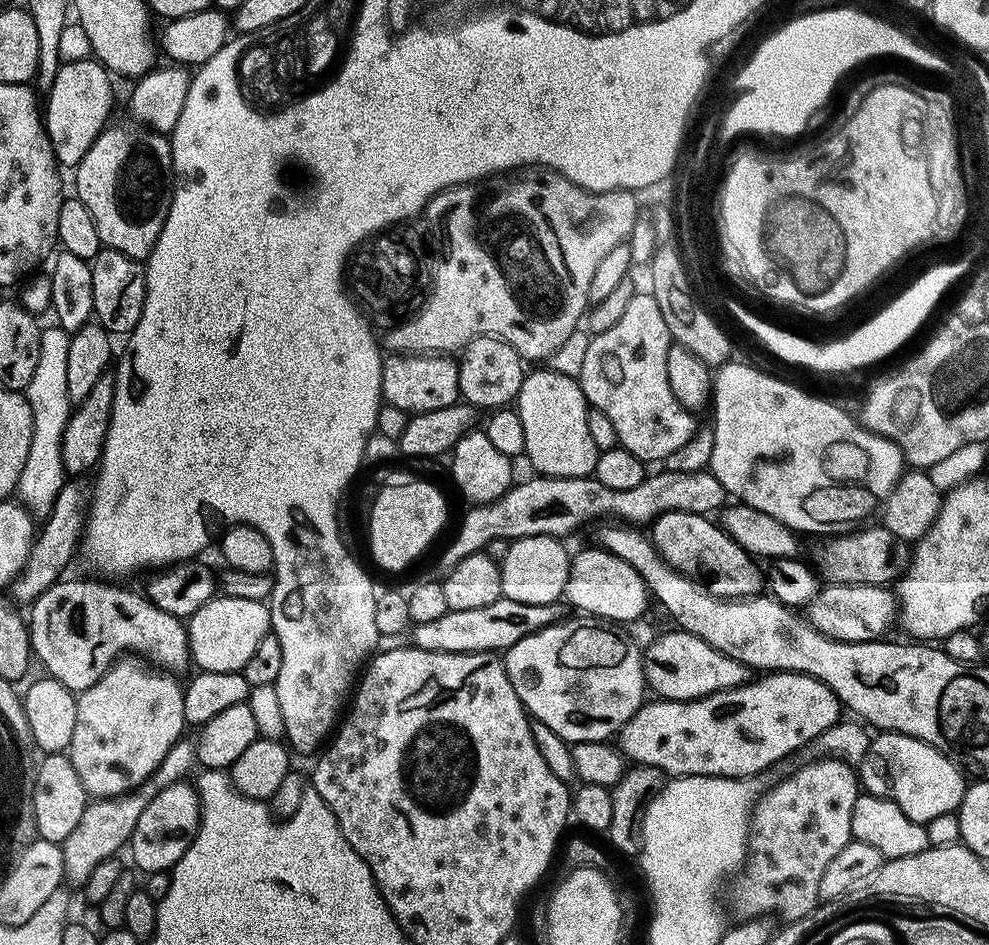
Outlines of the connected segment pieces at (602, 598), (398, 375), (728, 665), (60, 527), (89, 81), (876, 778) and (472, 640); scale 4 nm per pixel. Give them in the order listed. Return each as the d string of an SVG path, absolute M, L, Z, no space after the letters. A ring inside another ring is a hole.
M591 546L573 555L568 562L568 577L564 587L563 599L569 609L577 608L580 612L589 612L592 616L601 616L601 621L636 620L648 608L650 593L644 580L630 566L602 547ZM572 607L572 608L571 608Z
M392 354L383 361L380 379L383 403L398 406L398 410L415 414L442 410L460 400L458 386L459 363L444 354Z
M677 628L671 631L660 635L642 654L645 683L659 699L696 700L747 683L750 670L737 659L715 650L697 635Z
M74 478L61 488L50 515L44 520L43 530L41 527L35 537L25 566L8 587L8 593L11 594L9 597L17 605L31 605L50 585L57 583L64 574L62 572L69 564L75 548L77 551L83 537L84 525L87 523L88 509L91 507L92 488L89 481L88 484L86 481L84 478Z
M95 58L61 63L52 88L46 92L48 104L46 100L46 111L43 113L57 165L65 169L68 167L68 170L75 169L104 131L110 120L108 115L112 112L112 81L108 69Z
M881 731L871 741L858 764L858 780L863 791L870 796L892 800L914 822L926 825L938 814L956 812L964 801L965 773L937 748L925 740L903 736L901 732Z
M501 598L498 602L490 602L490 606L478 606L478 610L454 610L442 614L442 618L434 618L431 622L412 624L410 628L411 647L427 652L494 652L503 653L514 642L522 642L530 634L558 624L565 619L566 608L563 603L535 604L534 602L514 602Z

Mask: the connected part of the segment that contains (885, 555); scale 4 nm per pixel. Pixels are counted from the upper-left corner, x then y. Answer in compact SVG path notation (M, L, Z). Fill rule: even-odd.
M882 524L827 537L817 546L814 562L817 575L827 584L889 585L903 575L911 563L911 547Z

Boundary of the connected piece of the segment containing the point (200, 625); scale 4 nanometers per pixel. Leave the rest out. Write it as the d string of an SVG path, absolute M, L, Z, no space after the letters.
M217 595L186 620L191 659L197 669L206 672L239 672L254 657L260 643L270 633L271 626L267 603Z

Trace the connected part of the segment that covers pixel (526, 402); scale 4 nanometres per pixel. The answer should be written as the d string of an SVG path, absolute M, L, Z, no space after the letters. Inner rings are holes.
M548 366L537 367L540 368L537 372L529 371L525 375L520 394L514 401L522 418L522 427L526 429L524 456L541 476L592 476L596 471L598 449L586 427L586 414L590 405L580 389L580 381L575 375L567 376L564 372L544 367Z

